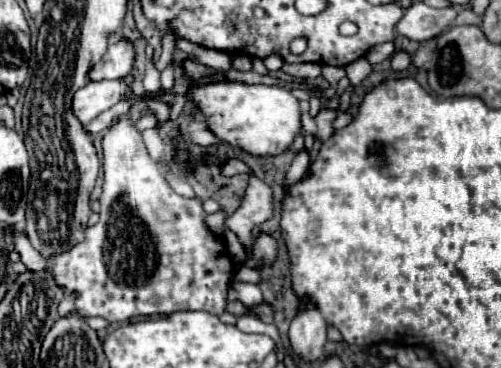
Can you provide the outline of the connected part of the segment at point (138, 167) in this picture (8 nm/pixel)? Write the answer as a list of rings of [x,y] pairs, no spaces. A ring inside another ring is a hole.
[[[127,117],[119,119],[119,121],[109,129],[109,133],[105,135],[105,139],[103,139],[101,145],[103,145],[103,161],[105,161],[105,165],[103,165],[103,169],[105,169],[105,183],[103,183],[103,193],[101,193],[101,197],[99,197],[99,201],[101,201],[101,211],[99,211],[99,213],[101,213],[101,219],[99,219],[99,223],[93,225],[93,227],[89,227],[89,229],[85,229],[85,241],[83,241],[83,243],[75,245],[75,247],[73,247],[71,251],[67,251],[67,253],[53,255],[53,257],[49,257],[49,259],[43,259],[43,257],[31,247],[31,243],[27,241],[27,235],[25,235],[25,253],[19,253],[21,261],[25,263],[25,267],[31,269],[31,271],[51,269],[53,275],[55,275],[55,281],[57,281],[61,287],[65,287],[65,291],[79,291],[79,299],[77,299],[75,311],[77,311],[79,315],[83,315],[83,317],[103,317],[103,319],[107,319],[109,323],[121,323],[121,321],[129,321],[129,319],[133,319],[133,317],[149,317],[149,315],[163,315],[163,317],[165,317],[165,315],[171,315],[171,313],[175,313],[175,311],[199,311],[199,309],[201,309],[201,311],[207,311],[207,313],[211,313],[211,315],[221,315],[221,313],[225,311],[225,307],[227,307],[227,289],[229,289],[229,283],[231,283],[231,277],[233,277],[235,267],[233,267],[231,255],[227,253],[225,243],[221,243],[219,237],[215,237],[215,235],[207,229],[207,225],[205,225],[207,213],[203,211],[201,199],[183,199],[183,197],[179,197],[179,195],[169,187],[169,183],[167,183],[167,179],[163,177],[159,165],[149,157],[149,153],[147,153],[147,149],[145,149],[145,143],[143,143],[143,139],[141,139],[141,133],[135,129],[135,125],[133,125]]]

